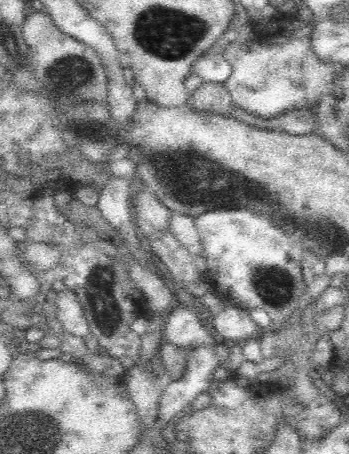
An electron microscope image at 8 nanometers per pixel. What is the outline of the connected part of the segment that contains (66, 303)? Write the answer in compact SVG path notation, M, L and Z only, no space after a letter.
M69 289L61 291L59 295L55 295L55 315L61 321L61 331L75 335L75 337L85 337L89 335L89 321L87 315L77 299L77 295Z

